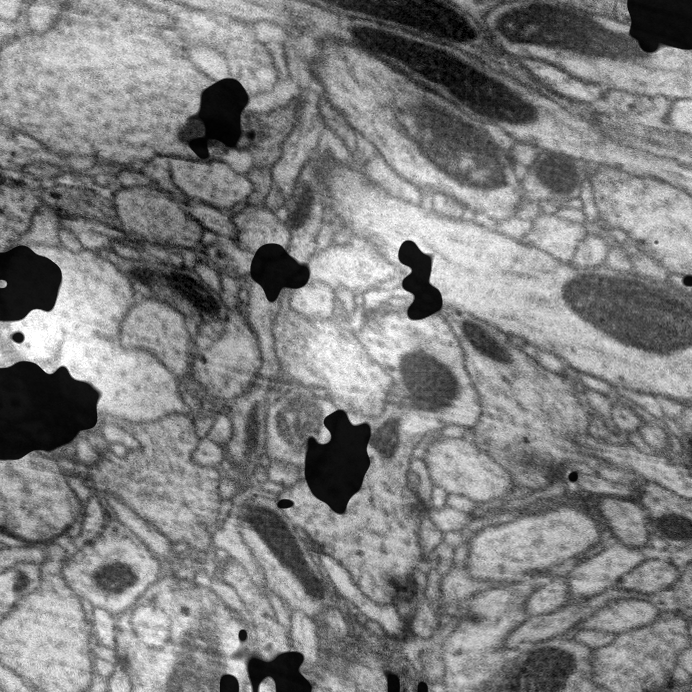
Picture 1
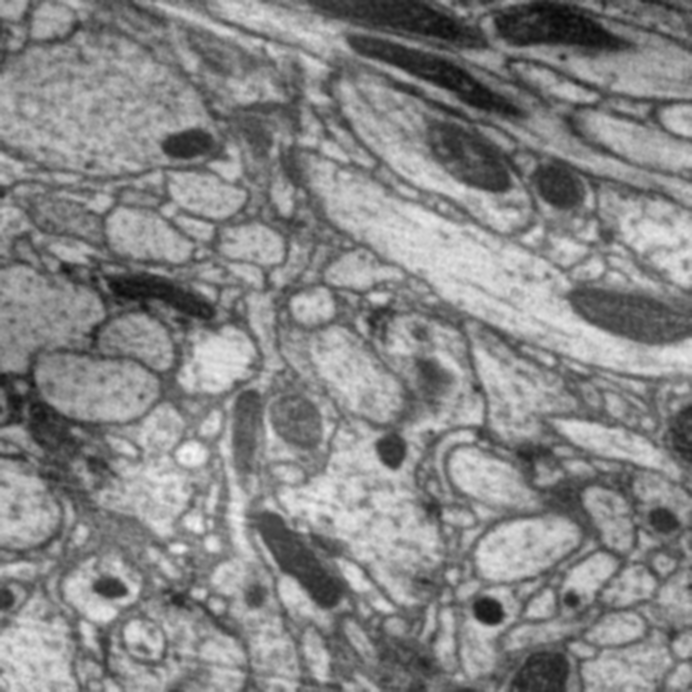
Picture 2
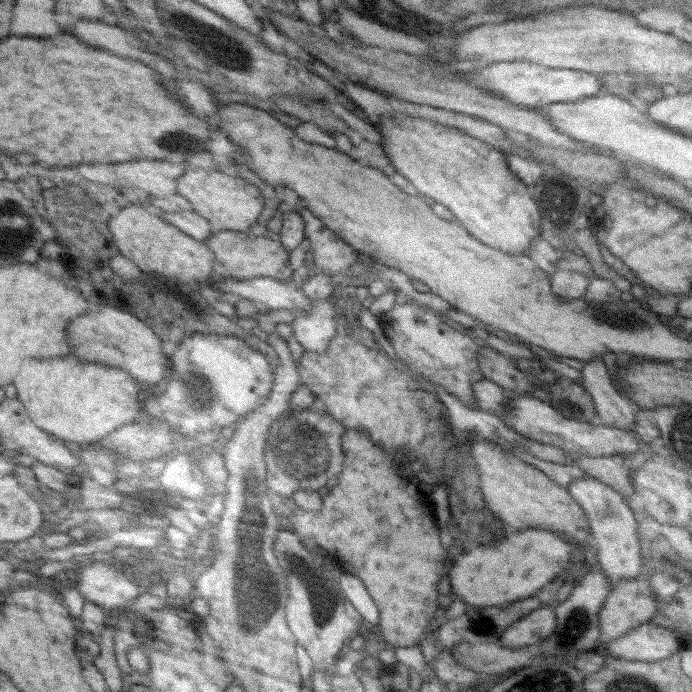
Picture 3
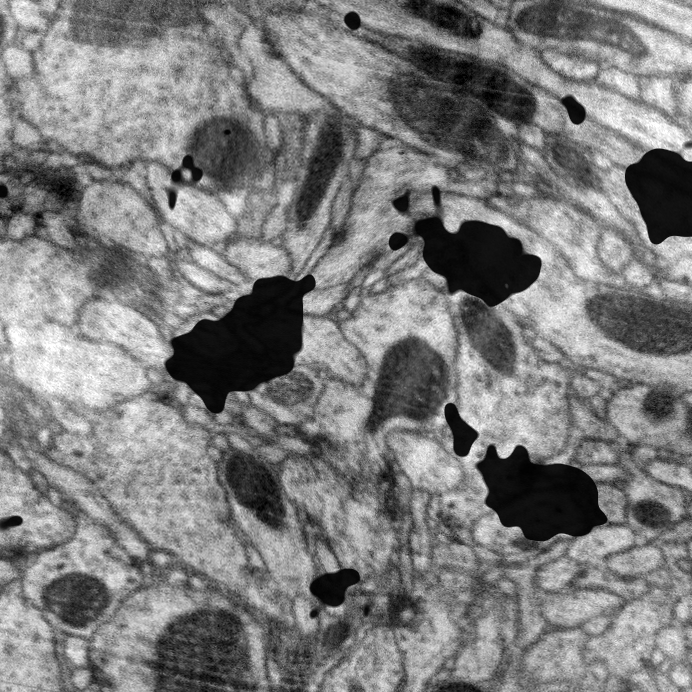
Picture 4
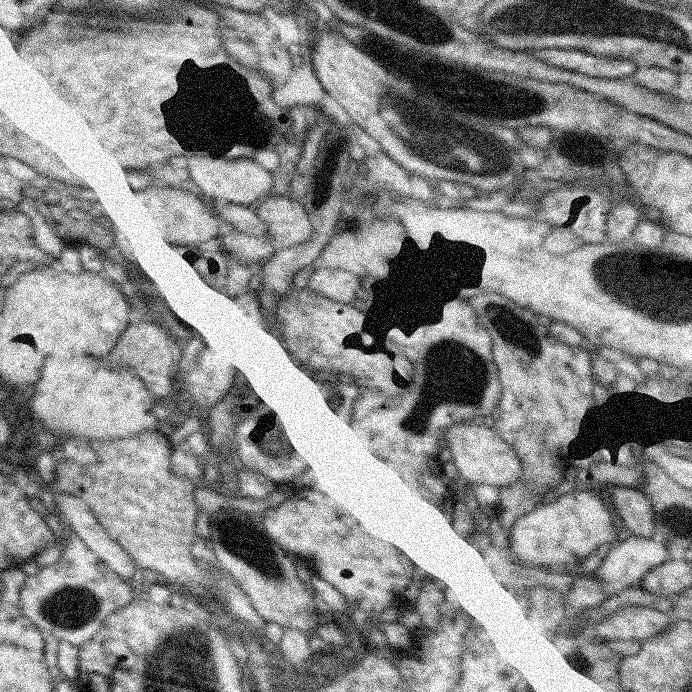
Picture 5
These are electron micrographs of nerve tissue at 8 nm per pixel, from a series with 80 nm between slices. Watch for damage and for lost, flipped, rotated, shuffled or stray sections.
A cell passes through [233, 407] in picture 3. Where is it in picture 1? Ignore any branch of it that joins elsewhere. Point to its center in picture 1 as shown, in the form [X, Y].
[227, 360]

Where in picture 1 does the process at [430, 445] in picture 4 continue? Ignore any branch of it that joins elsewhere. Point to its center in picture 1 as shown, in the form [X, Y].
[456, 465]

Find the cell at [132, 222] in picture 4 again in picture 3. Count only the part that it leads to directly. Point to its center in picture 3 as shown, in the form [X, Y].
[142, 234]

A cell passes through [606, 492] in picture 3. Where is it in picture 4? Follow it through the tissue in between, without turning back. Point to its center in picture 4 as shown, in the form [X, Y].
[609, 500]

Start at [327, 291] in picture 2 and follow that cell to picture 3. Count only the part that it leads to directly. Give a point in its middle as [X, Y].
[316, 328]

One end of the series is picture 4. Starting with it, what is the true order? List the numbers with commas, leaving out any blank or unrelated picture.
4, 5, 1, 2, 3

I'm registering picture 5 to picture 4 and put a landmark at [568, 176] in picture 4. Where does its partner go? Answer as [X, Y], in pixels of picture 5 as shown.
[580, 157]

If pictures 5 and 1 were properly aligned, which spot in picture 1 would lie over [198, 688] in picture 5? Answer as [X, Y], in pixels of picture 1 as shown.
[218, 654]

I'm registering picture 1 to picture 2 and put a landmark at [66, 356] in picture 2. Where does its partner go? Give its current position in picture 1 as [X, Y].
[87, 349]

